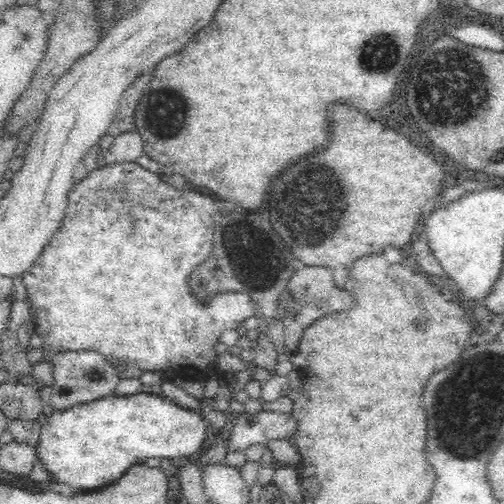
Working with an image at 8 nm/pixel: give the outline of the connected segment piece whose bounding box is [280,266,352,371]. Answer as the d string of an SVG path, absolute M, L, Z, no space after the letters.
M306 266L292 276L290 283L281 295L280 304L282 305L280 313L283 318L285 335L284 352L294 356L293 366L301 371L305 366L305 358L301 354L297 354L297 349L306 326L310 326L324 314L346 310L348 306L352 306L352 298L350 298L350 292L336 286L332 270L328 270L326 267Z

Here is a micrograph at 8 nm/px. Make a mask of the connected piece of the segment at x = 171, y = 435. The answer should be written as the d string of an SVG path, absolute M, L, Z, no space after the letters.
M114 394L52 413L41 426L35 451L50 478L78 494L114 484L136 462L148 458L180 460L196 454L204 446L207 427L202 413L181 408L164 396Z

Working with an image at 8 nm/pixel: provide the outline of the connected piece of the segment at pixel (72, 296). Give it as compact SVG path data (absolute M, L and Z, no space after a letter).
M120 162L108 164L88 172L87 176L68 194L64 216L60 221L59 229L50 237L39 257L22 278L26 285L28 300L34 309L34 325L36 334L42 339L43 346L55 350L93 350L98 351L117 370L121 379L138 378L148 370L161 370L167 375L178 378L202 380L203 378L216 377L223 383L228 382L234 373L222 372L218 369L218 353L214 346L221 341L224 330L236 329L246 318L260 315L260 308L247 293L225 293L214 298L210 308L198 306L188 292L184 290L184 278L190 272L192 266L196 266L200 260L204 260L212 252L212 222L214 212L214 198L192 192L186 188L176 188L162 181L159 173L146 170L136 162Z

